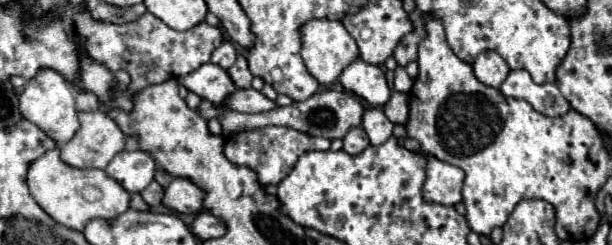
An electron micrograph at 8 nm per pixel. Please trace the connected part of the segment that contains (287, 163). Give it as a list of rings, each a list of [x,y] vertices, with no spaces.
[[[264,126],[256,128],[250,132],[238,132],[230,136],[230,142],[224,144],[224,154],[226,158],[236,164],[236,166],[248,166],[256,176],[262,186],[266,184],[278,184],[288,172],[294,168],[296,160],[310,150],[328,150],[330,140],[328,138],[316,138],[308,136],[304,132],[292,130],[288,126]]]

